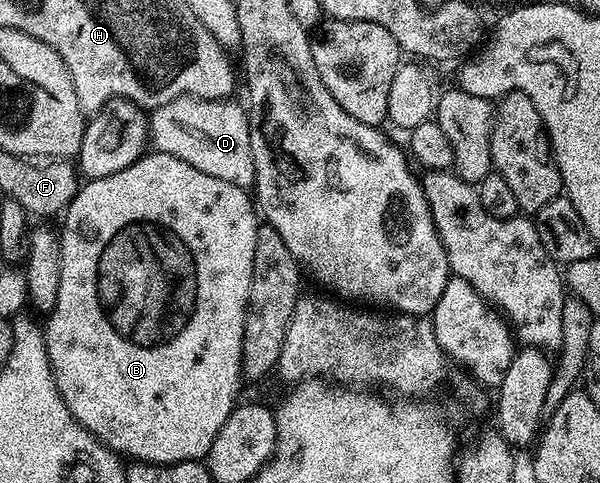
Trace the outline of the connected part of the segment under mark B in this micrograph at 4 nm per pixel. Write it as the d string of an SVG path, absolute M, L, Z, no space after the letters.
M152 151L116 174L85 180L62 220L64 230L61 228L58 233L62 247L62 284L58 287L58 303L54 303L54 311L47 314L44 338L56 386L70 415L107 449L124 459L144 461L148 465L177 465L207 458L214 435L222 431L222 423L226 423L238 404L236 392L244 371L244 308L248 306L250 279L254 275L254 239L258 224L258 209L249 190L214 179L214 175L206 175L206 171L198 171L198 167L182 163L182 159Z

